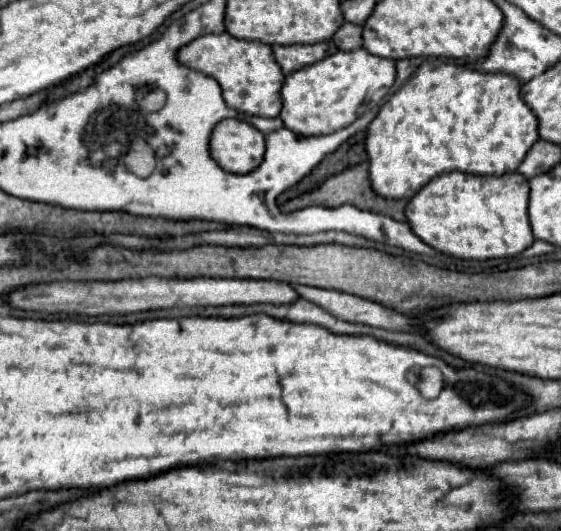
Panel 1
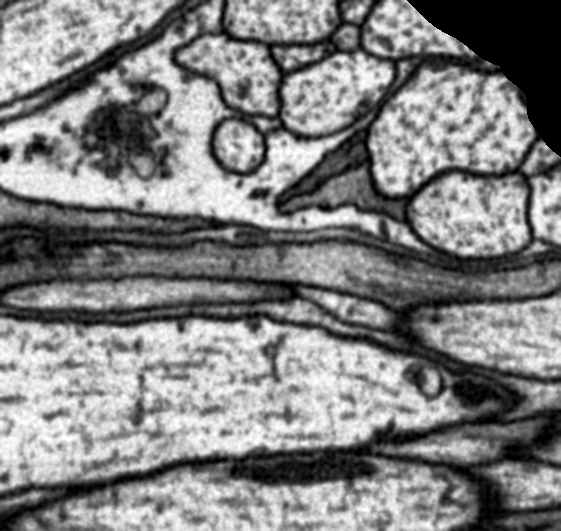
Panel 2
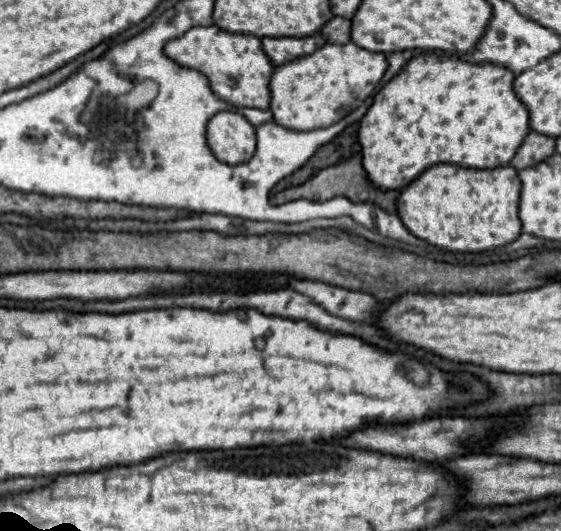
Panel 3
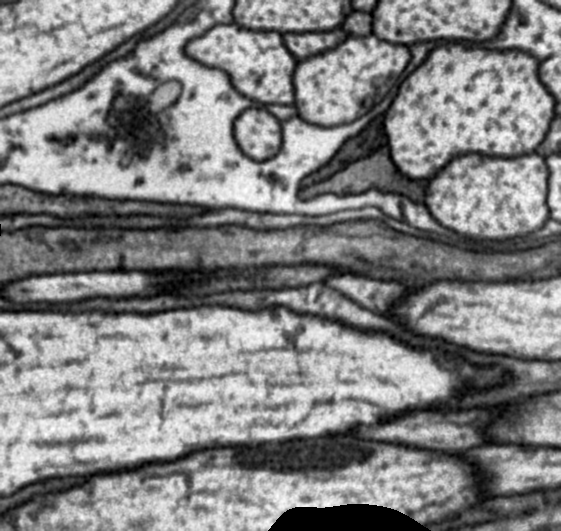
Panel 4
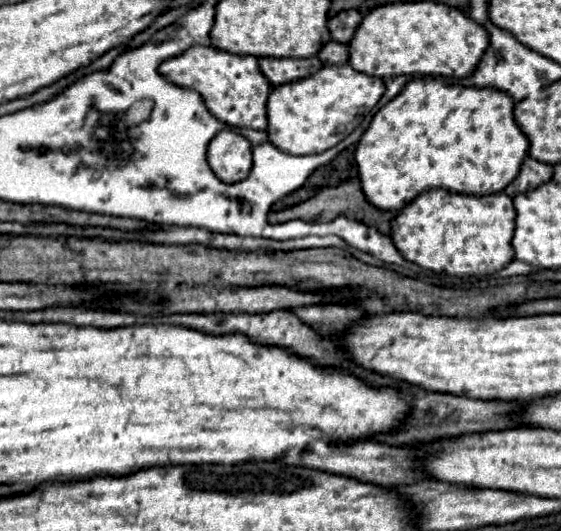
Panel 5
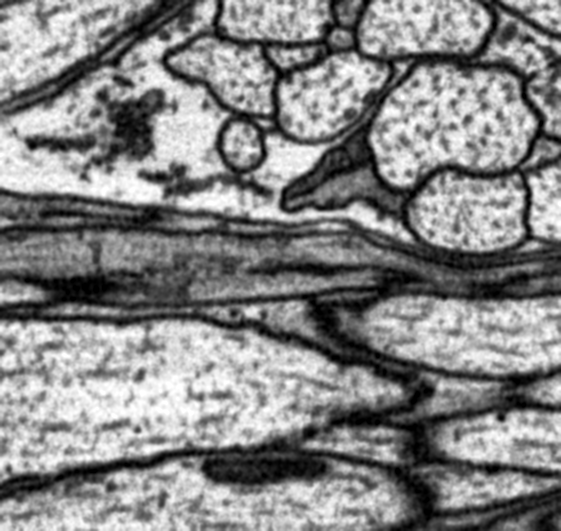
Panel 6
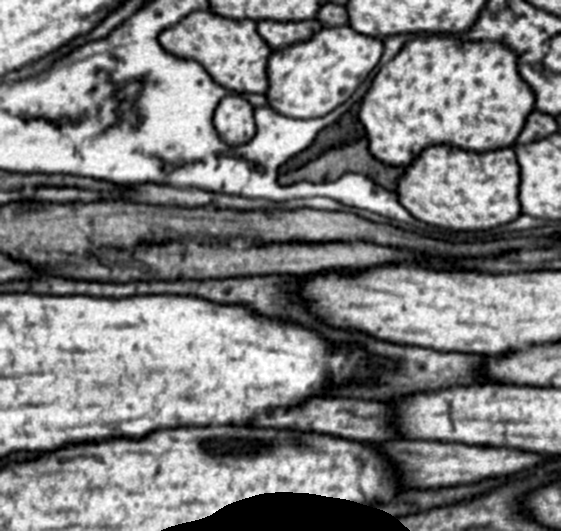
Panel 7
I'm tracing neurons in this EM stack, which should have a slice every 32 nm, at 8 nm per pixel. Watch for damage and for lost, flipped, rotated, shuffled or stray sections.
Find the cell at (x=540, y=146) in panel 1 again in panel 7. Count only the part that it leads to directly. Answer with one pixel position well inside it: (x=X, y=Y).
(x=539, y=125)

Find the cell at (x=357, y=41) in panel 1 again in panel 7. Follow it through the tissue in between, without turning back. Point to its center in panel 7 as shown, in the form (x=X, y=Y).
(x=332, y=16)

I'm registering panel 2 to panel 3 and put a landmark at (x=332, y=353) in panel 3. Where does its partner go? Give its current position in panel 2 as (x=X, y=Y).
(x=342, y=360)

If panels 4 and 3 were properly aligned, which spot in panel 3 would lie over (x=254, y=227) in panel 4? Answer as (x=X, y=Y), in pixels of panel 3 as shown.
(x=225, y=230)

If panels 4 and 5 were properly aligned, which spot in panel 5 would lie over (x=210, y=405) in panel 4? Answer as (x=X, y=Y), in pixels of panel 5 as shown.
(x=165, y=424)

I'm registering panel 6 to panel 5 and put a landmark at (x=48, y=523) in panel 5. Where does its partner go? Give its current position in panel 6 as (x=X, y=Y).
(x=73, y=518)

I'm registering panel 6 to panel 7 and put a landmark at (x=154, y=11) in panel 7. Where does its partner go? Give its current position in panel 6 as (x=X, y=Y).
(x=161, y=34)

